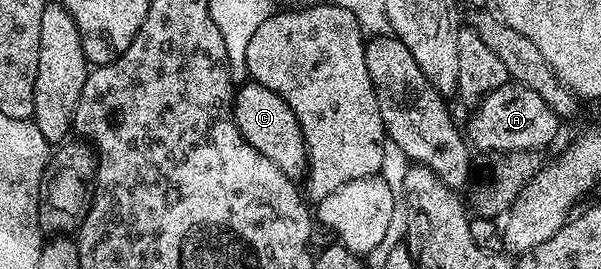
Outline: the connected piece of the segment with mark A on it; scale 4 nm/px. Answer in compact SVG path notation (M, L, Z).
M516 83L501 85L481 98L475 112L477 114L469 121L467 137L474 146L477 144L485 149L481 151L544 150L544 145L556 135L559 124L557 114L547 107L547 103L543 103L543 99L539 99L535 91Z

